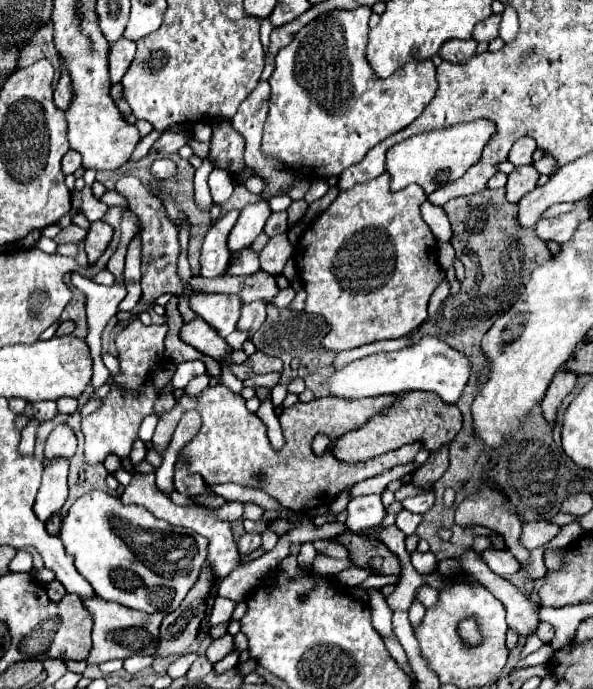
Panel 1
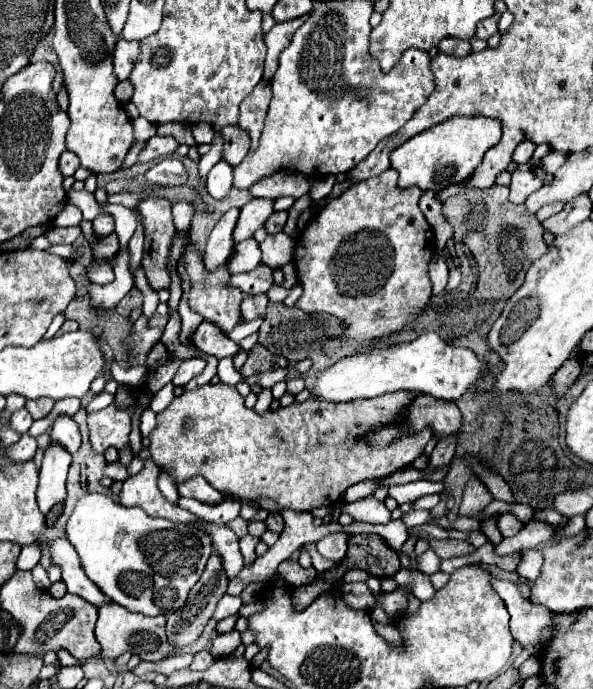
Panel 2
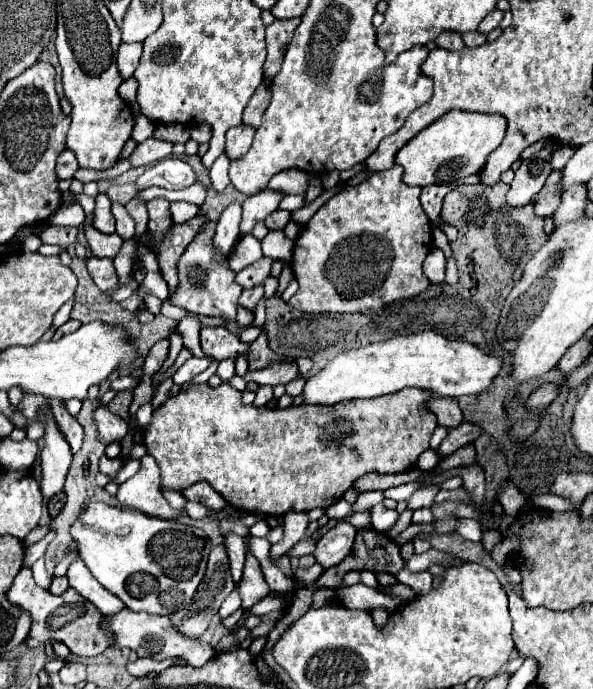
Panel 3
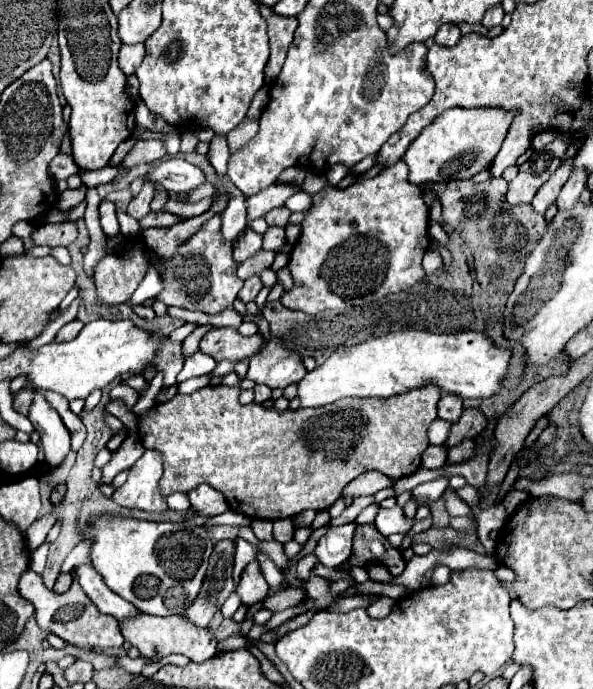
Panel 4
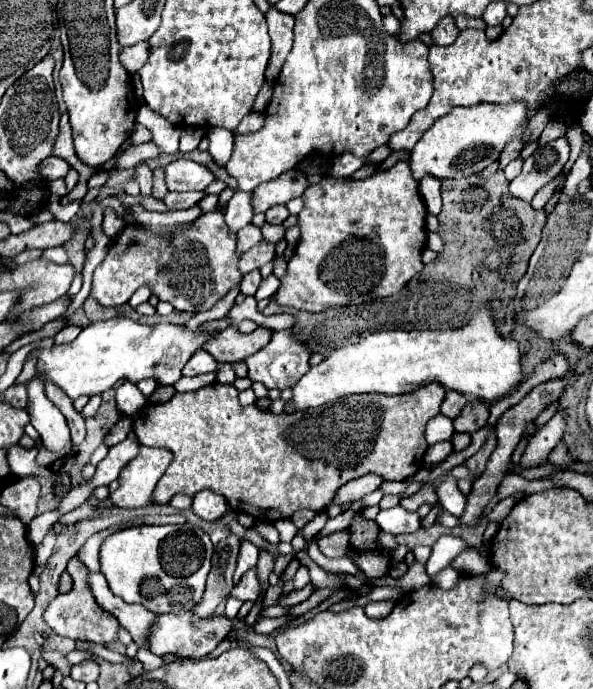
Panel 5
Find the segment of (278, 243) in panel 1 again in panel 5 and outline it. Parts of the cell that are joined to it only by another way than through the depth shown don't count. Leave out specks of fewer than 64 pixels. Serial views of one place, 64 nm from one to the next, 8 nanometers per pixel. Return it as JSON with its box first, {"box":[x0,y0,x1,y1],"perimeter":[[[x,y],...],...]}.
{"box":[262,222,284,242],"perimeter":[[[264,222],[264,226],[262,226],[262,234],[264,234],[264,238],[268,240],[268,242],[278,242],[278,240],[282,240],[284,238],[284,228],[282,226],[272,226],[272,224],[268,224],[268,222]]]}

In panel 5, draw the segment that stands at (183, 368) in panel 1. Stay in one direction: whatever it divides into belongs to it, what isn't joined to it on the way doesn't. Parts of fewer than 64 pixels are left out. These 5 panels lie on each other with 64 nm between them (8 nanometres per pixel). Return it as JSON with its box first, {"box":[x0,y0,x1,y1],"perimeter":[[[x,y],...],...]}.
{"box":[184,350,218,376],"perimeter":[[[204,350],[204,352],[196,352],[196,356],[188,360],[188,364],[184,366],[184,376],[200,376],[214,370],[218,370],[218,362]]]}

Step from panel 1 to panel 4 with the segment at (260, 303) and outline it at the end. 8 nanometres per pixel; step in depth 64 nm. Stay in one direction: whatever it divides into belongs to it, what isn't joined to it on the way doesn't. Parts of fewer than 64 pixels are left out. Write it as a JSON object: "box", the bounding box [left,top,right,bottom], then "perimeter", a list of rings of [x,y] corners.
{"box":[238,276,262,302],"perimeter":[[[250,276],[248,280],[244,280],[244,286],[242,286],[242,290],[238,292],[238,298],[240,298],[242,302],[250,302],[250,300],[256,298],[256,294],[260,292],[260,288],[262,288],[262,280],[260,280],[258,276]]]}

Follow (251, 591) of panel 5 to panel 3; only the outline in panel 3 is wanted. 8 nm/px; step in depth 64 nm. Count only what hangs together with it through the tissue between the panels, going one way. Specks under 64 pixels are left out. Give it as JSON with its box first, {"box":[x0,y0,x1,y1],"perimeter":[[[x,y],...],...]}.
{"box":[238,552,270,610],"perimeter":[[[248,552],[248,560],[246,560],[246,566],[244,566],[244,576],[242,576],[240,586],[238,586],[238,594],[242,598],[242,608],[244,610],[252,608],[268,592],[270,592],[270,588],[268,588],[264,576],[262,576],[260,562],[252,556],[252,552]]]}

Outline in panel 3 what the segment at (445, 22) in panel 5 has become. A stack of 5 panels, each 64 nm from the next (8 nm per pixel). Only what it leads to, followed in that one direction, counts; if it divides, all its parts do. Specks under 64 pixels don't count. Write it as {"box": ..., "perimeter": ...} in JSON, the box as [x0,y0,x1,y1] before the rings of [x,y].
{"box":[436,30,464,50],"perimeter":[[[444,30],[438,38],[436,38],[436,46],[446,48],[446,50],[460,50],[464,46],[462,36],[458,36],[458,32],[454,30]]]}

